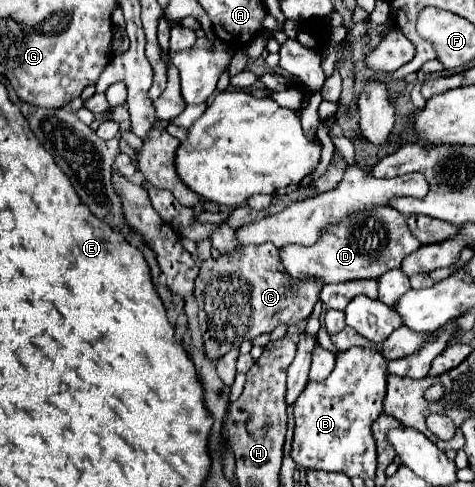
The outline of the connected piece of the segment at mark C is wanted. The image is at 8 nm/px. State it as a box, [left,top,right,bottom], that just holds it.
[195,244,321,362]

